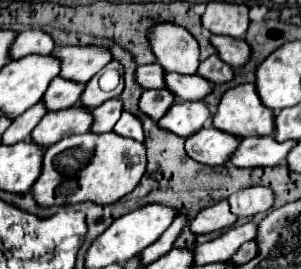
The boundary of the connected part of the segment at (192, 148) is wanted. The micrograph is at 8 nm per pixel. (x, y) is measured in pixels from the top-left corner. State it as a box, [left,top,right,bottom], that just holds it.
[186,126,240,166]

